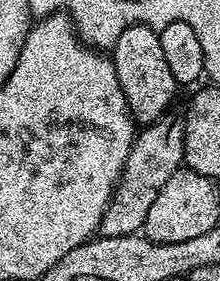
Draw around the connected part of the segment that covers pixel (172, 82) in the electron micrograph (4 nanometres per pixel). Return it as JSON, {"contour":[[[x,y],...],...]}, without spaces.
{"contour":[[[132,25],[123,31],[123,35],[119,35],[111,50],[115,75],[119,75],[119,87],[123,87],[129,113],[141,127],[150,125],[170,112],[172,105],[169,104],[179,92],[175,75],[171,75],[171,70],[167,67],[163,47],[159,47],[160,38],[160,32],[149,25]]]}

